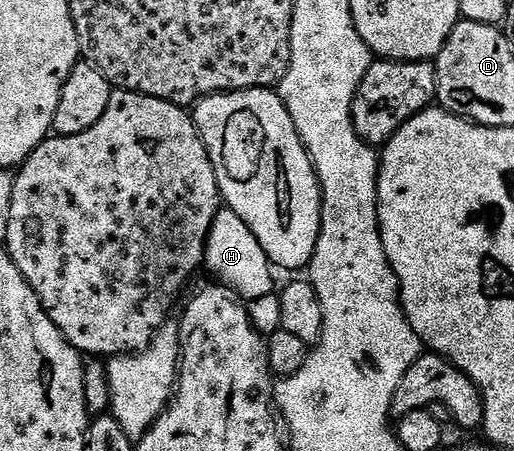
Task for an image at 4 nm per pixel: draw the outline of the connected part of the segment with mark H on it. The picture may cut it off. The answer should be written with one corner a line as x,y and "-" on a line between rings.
226,208
220,209
213,220
211,231
207,237
205,270
212,274
216,283
234,292
240,299
254,300
272,293
276,288
273,267
265,256
261,244
249,232
249,228
236,214

